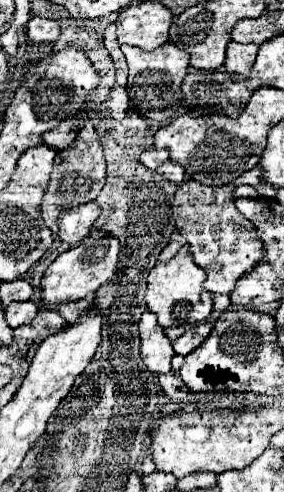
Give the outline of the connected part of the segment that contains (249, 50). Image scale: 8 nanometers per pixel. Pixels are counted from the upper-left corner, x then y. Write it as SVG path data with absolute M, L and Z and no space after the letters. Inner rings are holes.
M231 41L229 47L227 47L225 69L229 73L249 75L251 73L251 65L255 63L257 51L259 51L259 45L239 45L239 43Z

